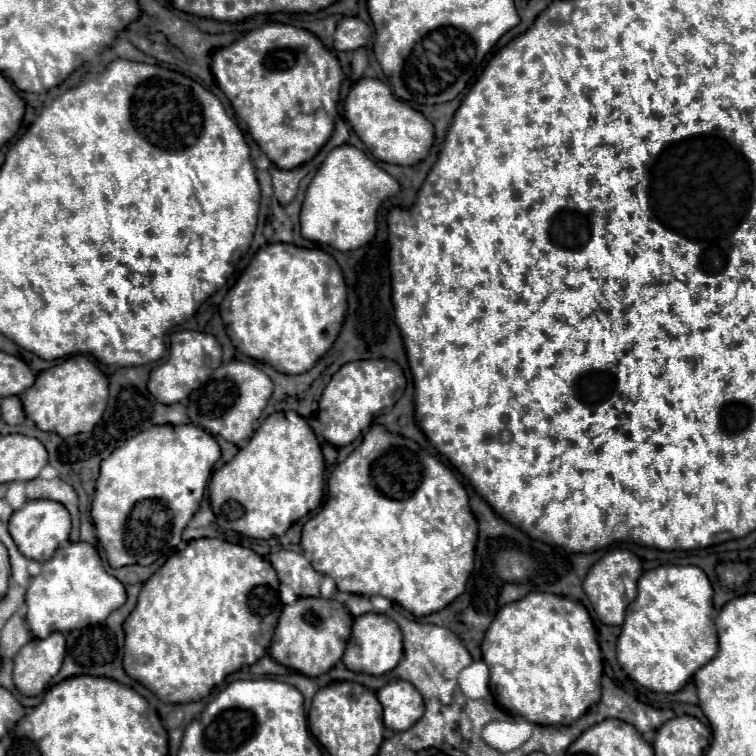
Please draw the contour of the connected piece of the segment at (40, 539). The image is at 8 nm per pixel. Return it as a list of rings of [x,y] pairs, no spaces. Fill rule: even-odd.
[[[28,500],[20,510],[16,510],[10,518],[10,534],[16,542],[16,546],[20,548],[20,552],[24,552],[24,556],[44,562],[50,560],[56,552],[56,548],[68,540],[70,534],[70,514],[68,510],[60,504],[60,502],[52,502],[52,500]]]

